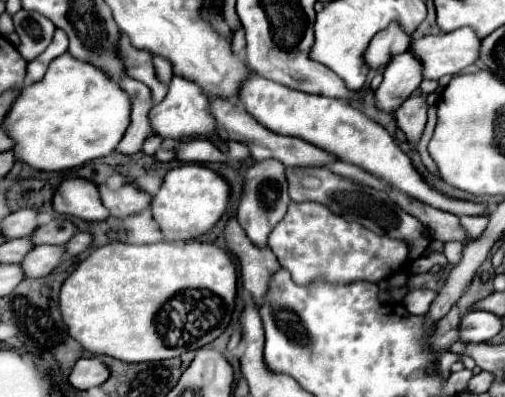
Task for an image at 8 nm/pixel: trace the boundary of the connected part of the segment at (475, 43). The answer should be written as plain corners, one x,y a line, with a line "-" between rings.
458,28
454,32
440,32
412,42
414,52
424,66
424,78
440,80
446,74
456,76
480,56
482,40
472,28

